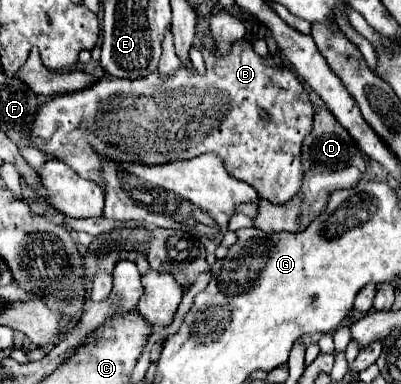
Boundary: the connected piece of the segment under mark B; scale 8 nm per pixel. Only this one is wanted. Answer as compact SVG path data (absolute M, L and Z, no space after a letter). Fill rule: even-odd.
M210 32L204 36L202 44L202 54L206 62L204 76L200 76L196 70L180 68L176 74L172 74L172 78L160 78L158 74L150 74L148 78L138 80L102 78L88 90L54 96L50 102L40 106L40 114L36 114L36 126L32 126L34 146L66 162L82 178L94 182L100 182L102 158L160 164L188 160L204 152L212 152L224 162L228 174L254 186L262 198L268 198L276 204L290 200L302 184L300 148L304 136L312 130L314 116L314 108L310 104L304 84L296 78L296 74L290 68L276 68L272 56L260 58L246 40L236 42L230 54L226 54L224 58L214 58L210 54ZM262 110L270 114L268 122L260 120Z

